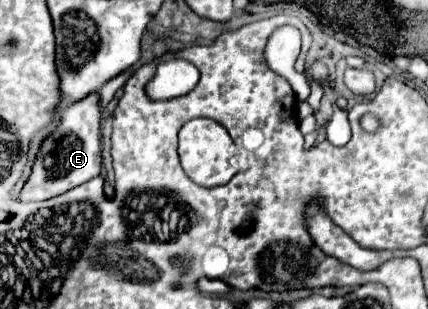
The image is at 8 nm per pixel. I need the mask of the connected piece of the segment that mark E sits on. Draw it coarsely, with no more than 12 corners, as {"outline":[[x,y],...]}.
{"outline":[[99,90],[63,110],[19,200],[47,200],[101,172]]}

